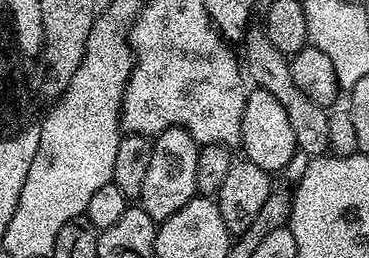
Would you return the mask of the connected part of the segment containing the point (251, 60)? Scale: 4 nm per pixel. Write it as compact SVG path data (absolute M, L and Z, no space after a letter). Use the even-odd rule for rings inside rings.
M250 26L245 29L244 44L244 71L250 81L254 80L252 83L256 87L267 90L267 94L273 95L278 100L279 106L283 106L283 110L287 110L287 119L291 122L291 130L295 130L298 153L306 152L306 157L309 158L326 155L330 151L328 116L330 113L315 102L311 102L311 98L307 98L307 94L303 94L303 90L299 90L299 86L295 86L295 82L291 78L290 57L275 50L275 46L271 46L271 38L267 38L264 27L261 26L257 26L257 28Z

